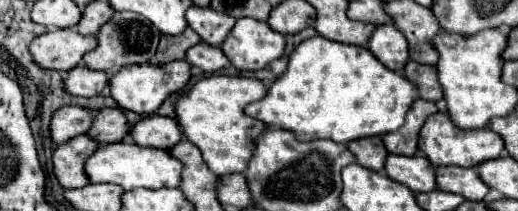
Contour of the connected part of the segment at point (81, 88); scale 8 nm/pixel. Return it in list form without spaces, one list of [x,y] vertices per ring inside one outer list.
[[[74,67],[64,77],[64,91],[76,97],[100,95],[108,85],[108,75],[102,71],[88,71],[86,67]]]

